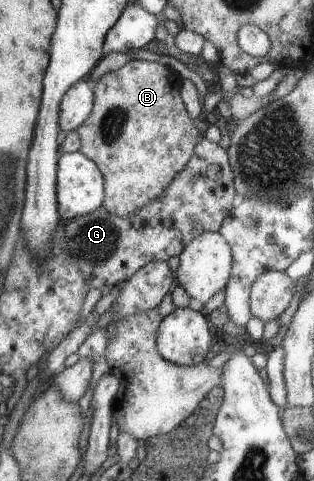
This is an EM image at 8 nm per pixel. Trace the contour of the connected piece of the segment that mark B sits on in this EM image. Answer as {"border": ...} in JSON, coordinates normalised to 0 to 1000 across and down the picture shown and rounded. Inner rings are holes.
{"border":[[[414,125],[363,148],[341,148],[293,181],[290,235],[242,264],[255,289],[248,310],[315,349],[328,370],[325,428],[366,447],[417,447],[475,418],[506,410],[519,393],[615,318],[615,306],[643,283],[646,264],[608,252],[573,200],[580,166],[538,137],[468,125]]]}

